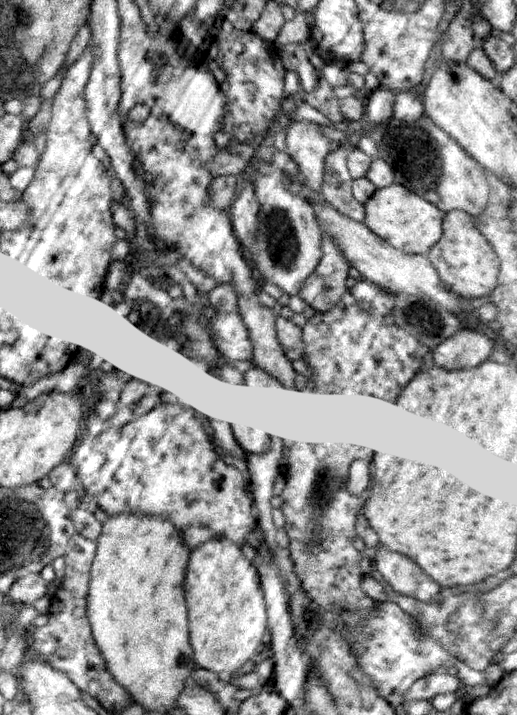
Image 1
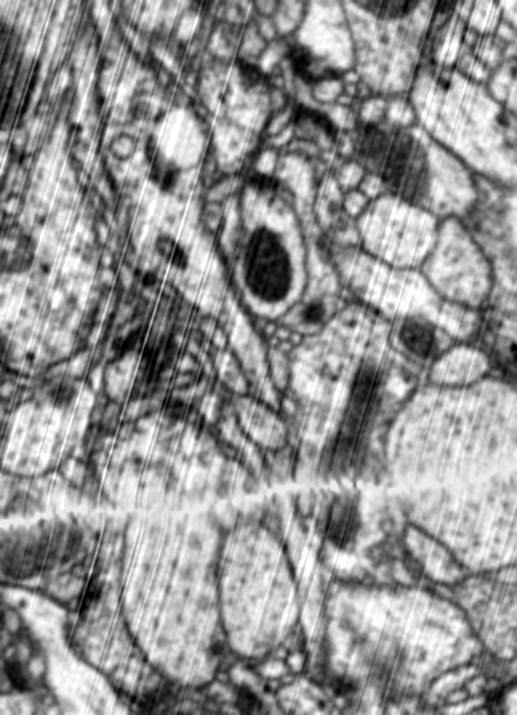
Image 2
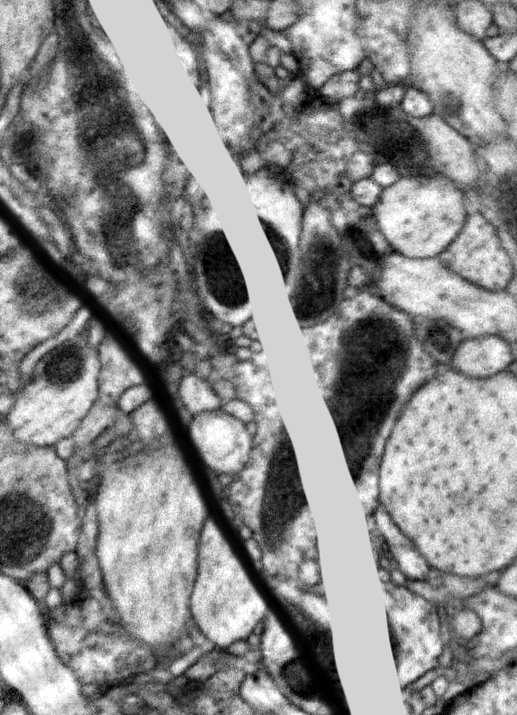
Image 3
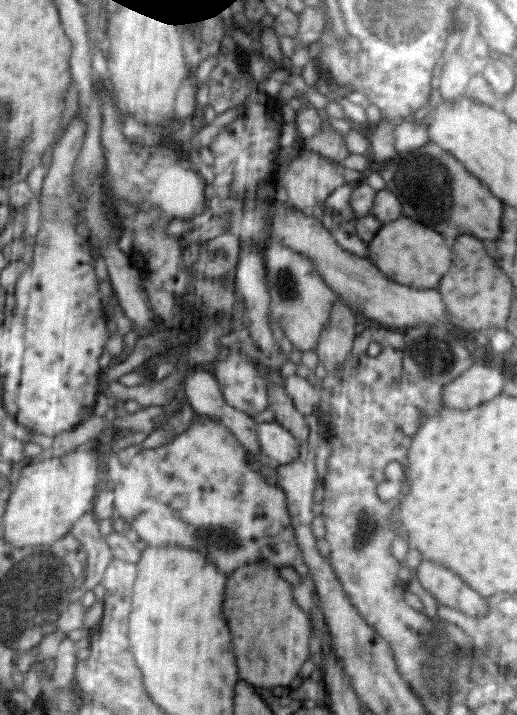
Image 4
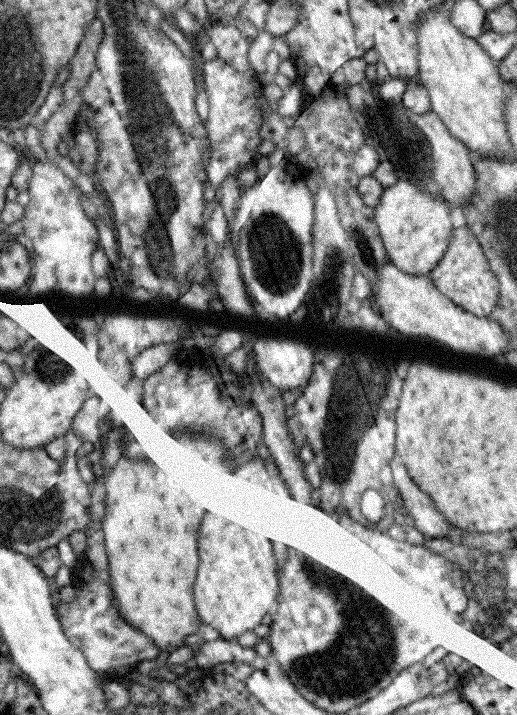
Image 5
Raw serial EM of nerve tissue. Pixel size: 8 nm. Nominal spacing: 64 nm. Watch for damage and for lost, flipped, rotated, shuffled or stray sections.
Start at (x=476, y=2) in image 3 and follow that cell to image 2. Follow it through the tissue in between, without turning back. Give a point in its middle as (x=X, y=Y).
(x=448, y=50)

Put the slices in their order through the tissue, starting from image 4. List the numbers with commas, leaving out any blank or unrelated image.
4, 1, 2, 5, 3

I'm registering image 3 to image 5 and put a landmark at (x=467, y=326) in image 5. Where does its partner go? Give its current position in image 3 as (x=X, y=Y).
(x=481, y=302)

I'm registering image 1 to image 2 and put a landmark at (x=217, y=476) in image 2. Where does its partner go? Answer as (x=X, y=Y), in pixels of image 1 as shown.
(x=208, y=480)

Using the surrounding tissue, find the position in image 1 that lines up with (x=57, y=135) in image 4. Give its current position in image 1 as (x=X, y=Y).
(x=74, y=48)

